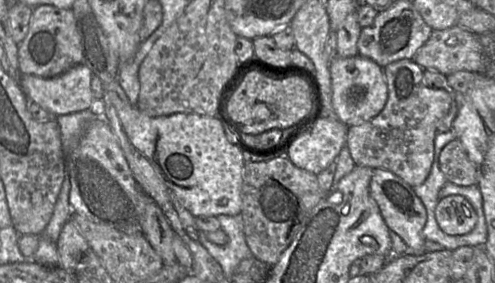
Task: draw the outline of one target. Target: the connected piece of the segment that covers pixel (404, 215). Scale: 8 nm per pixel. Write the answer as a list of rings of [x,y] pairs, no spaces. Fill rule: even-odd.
[[[377,168],[373,170],[369,190],[388,228],[405,242],[408,246],[409,254],[421,255],[425,253],[426,239],[422,231],[426,224],[427,212],[424,204],[415,194],[414,189],[391,171]]]

